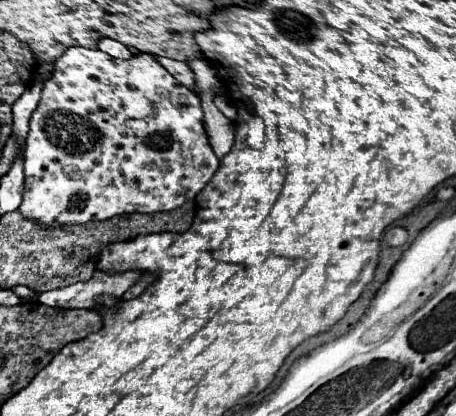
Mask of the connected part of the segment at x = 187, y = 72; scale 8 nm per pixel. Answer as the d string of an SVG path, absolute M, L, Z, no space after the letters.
M156 56L156 62L160 66L164 66L186 88L194 86L194 72L192 72L192 68L186 62L178 62L178 60L170 60L170 58L160 58L160 56Z

